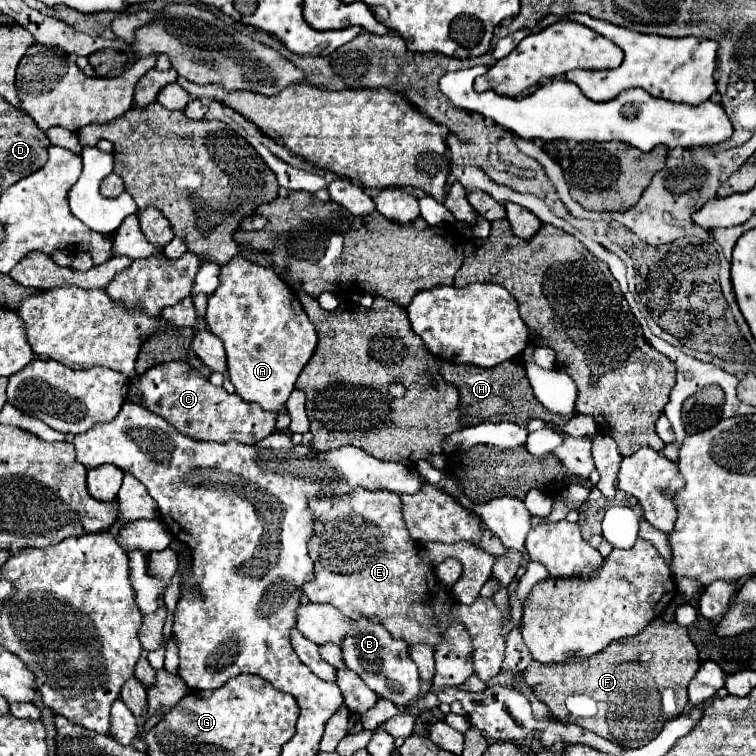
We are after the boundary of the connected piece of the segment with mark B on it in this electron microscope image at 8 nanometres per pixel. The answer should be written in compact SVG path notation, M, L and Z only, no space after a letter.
M355 618L341 644L343 644L343 660L347 668L357 672L361 680L377 696L391 700L399 710L405 710L407 706L413 704L413 700L419 694L421 678L417 674L415 662L409 656L409 648L403 640L395 640L381 624L369 618Z

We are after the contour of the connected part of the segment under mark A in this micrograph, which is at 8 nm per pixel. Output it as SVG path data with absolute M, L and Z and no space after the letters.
M237 254L229 264L221 268L219 286L209 296L205 320L207 320L207 328L215 336L219 336L225 346L227 374L235 386L235 392L245 402L257 402L263 410L277 412L279 406L287 402L301 370L311 360L317 346L315 326L309 322L297 294L271 268L257 266L251 260Z

